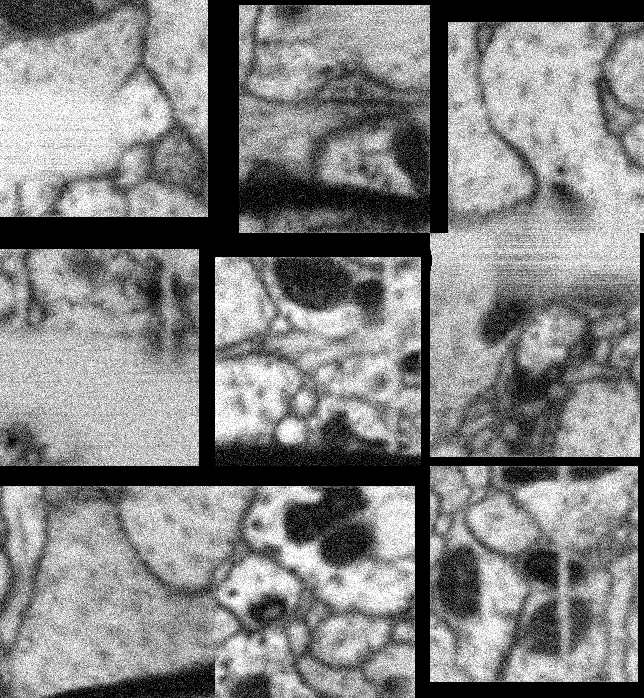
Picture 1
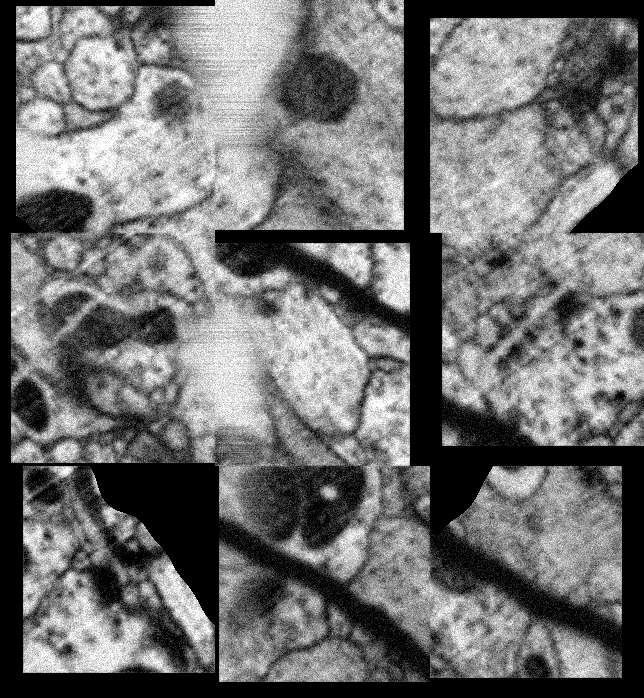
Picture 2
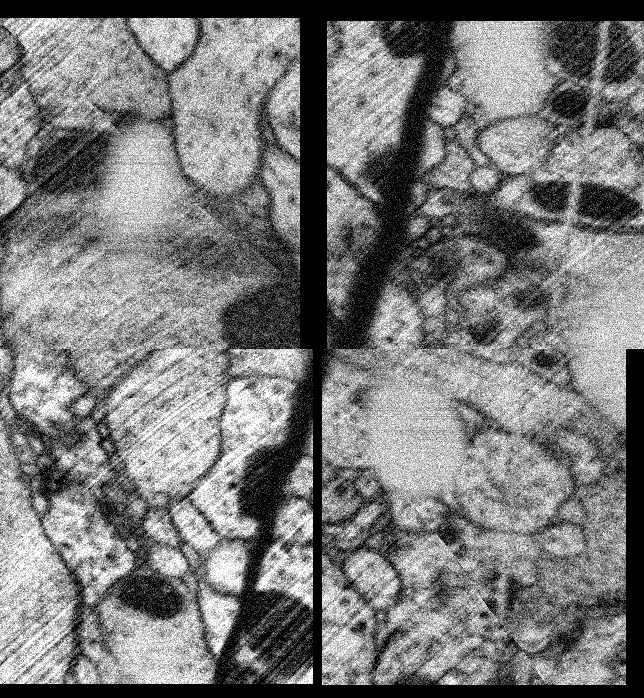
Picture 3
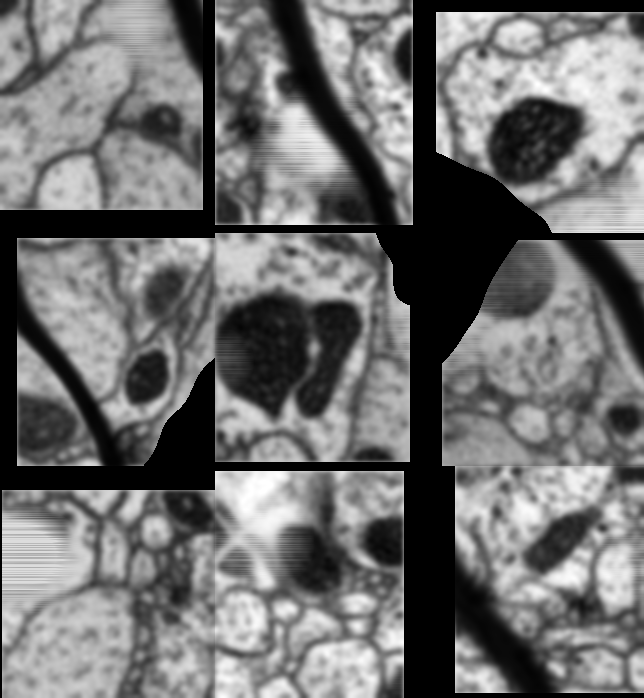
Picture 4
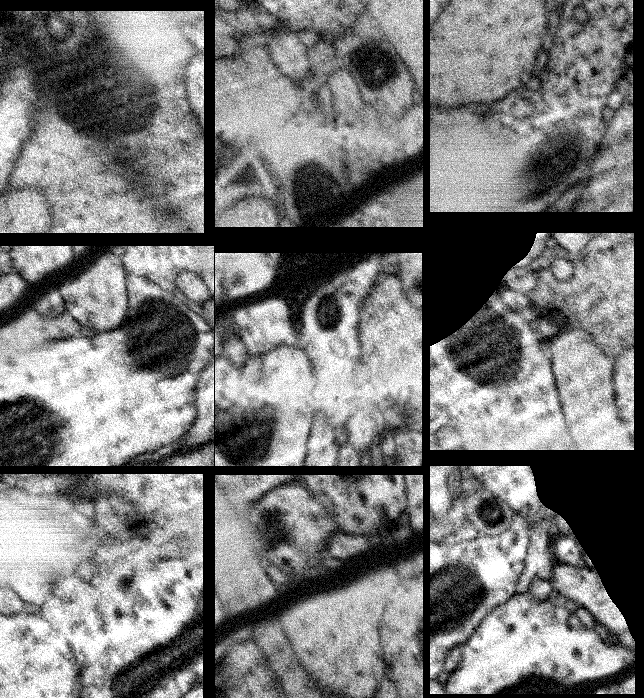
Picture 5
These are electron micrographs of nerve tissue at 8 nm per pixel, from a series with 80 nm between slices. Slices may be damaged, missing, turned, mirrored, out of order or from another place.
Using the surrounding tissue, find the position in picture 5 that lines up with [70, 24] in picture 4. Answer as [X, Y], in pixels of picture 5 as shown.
[12, 153]

